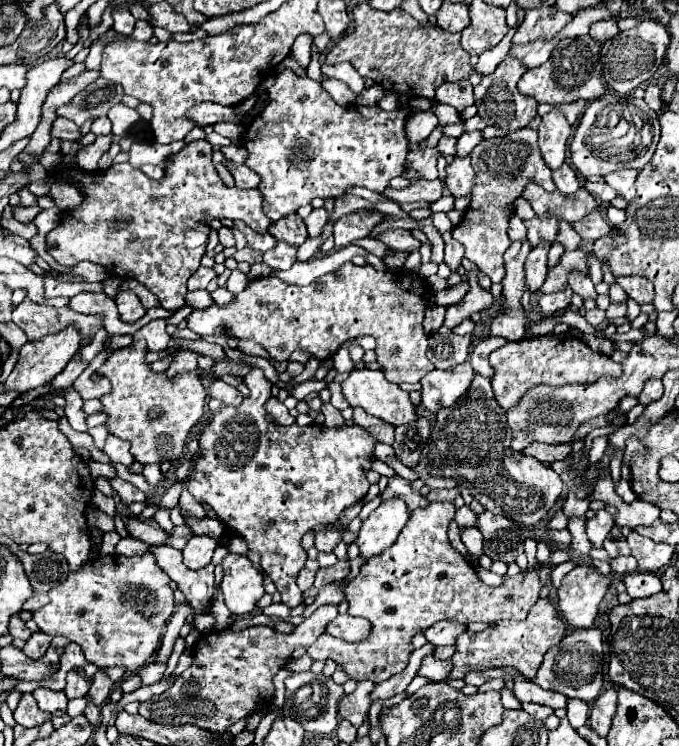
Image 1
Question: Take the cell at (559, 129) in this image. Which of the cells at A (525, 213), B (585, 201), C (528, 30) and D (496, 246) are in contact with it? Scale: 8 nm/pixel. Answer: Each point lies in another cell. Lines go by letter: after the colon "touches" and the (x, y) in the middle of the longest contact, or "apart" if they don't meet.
A: apart
B: apart
C: apart
D: touches (541, 153)

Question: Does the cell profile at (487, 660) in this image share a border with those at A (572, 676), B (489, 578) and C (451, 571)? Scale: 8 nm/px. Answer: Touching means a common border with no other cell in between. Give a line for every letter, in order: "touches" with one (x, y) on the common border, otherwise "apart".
A: touches (547, 652)
B: apart
C: touches (518, 619)

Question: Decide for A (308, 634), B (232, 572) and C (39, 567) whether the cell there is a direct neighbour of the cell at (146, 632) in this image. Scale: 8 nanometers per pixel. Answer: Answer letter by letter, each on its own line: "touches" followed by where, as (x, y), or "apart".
A: apart
B: apart
C: touches (48, 591)

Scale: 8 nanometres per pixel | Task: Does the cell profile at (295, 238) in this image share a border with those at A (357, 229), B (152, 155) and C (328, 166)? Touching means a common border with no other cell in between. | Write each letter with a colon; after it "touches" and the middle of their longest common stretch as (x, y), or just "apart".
A: apart
B: apart
C: touches (284, 217)

